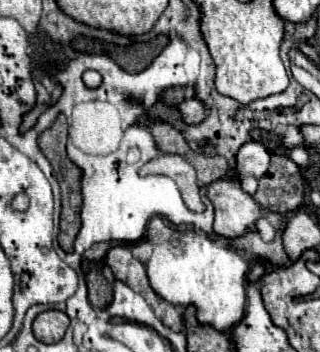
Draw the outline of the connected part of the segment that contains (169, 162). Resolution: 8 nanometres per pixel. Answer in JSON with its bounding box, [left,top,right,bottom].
[140,153,204,211]

